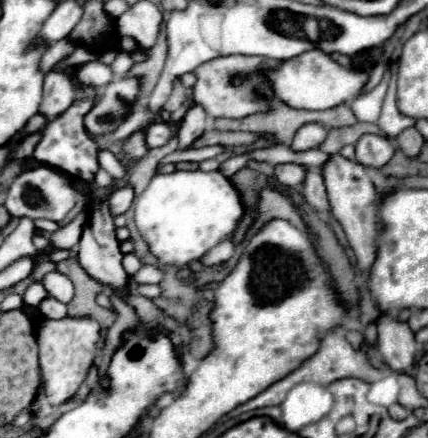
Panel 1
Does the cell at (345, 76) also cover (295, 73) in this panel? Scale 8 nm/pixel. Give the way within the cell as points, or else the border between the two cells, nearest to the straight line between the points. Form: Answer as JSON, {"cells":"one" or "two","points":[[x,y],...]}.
{"cells":"one","points":[[316,87]]}

